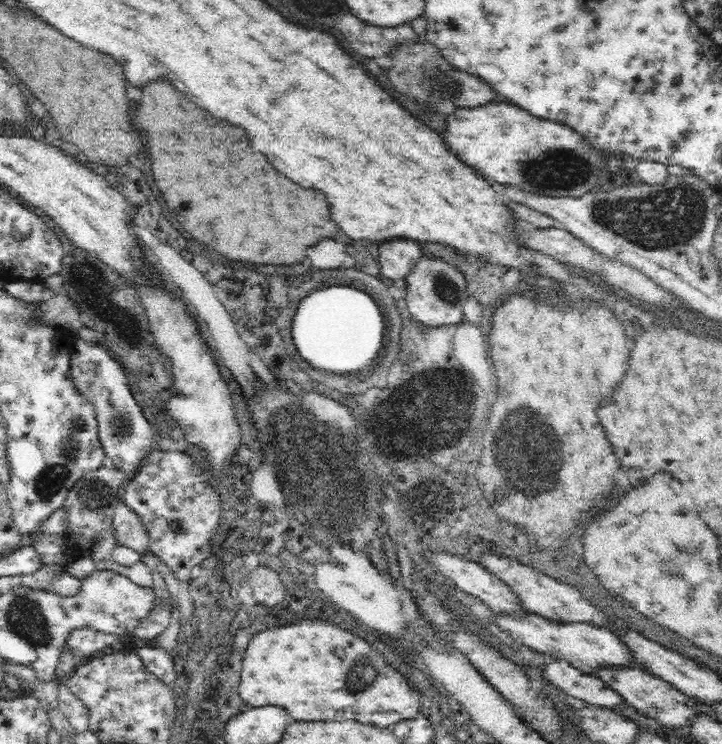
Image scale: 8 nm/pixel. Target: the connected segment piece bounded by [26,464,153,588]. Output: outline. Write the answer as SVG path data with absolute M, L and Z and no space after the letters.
M108 464L86 473L66 494L62 506L27 535L26 542L33 544L34 540L57 538L61 540L64 552L69 558L77 556L90 558L94 561L95 570L98 572L116 572L120 576L129 577L143 588L153 587L152 574L147 565L138 562L134 566L125 568L112 557L113 548L118 545L115 542L115 531L112 525L113 515L116 506L120 504L118 497L123 493L125 485L124 476L116 469L110 468Z

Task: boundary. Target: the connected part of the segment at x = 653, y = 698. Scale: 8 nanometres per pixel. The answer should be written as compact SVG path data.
M634 662L623 665L598 665L590 674L615 690L621 696L622 702L634 706L638 712L655 718L664 726L683 726L687 718L698 711L692 698L682 694L671 682L647 673Z

